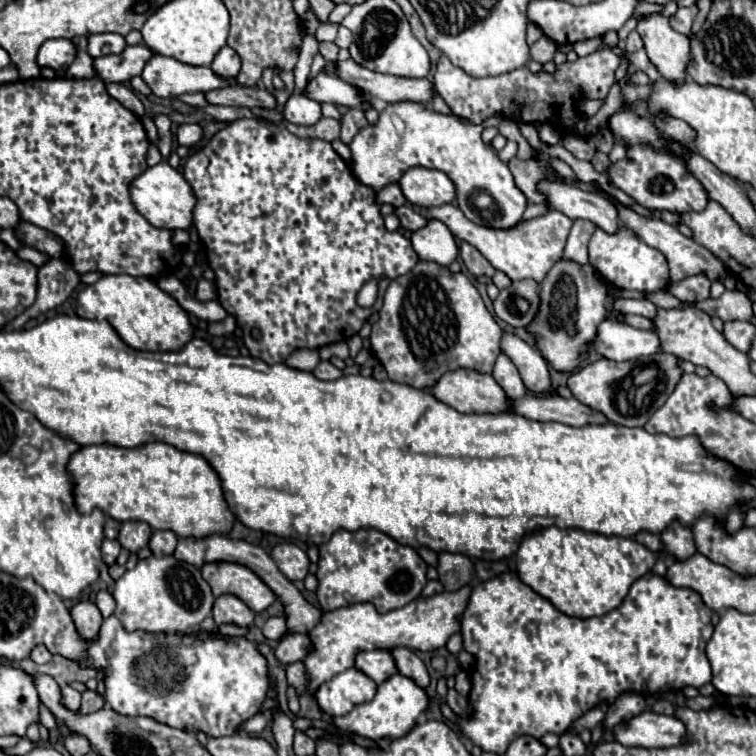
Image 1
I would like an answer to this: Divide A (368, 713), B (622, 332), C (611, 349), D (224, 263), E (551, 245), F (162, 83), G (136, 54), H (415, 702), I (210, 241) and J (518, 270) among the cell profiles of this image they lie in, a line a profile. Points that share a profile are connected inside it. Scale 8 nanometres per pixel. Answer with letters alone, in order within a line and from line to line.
A H
B C
D I
E J
F
G

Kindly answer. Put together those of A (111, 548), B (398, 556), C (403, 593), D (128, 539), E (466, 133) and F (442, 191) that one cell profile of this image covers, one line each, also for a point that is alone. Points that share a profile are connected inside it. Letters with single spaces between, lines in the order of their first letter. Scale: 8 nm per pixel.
A
B C
D
E
F

